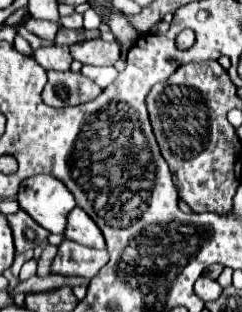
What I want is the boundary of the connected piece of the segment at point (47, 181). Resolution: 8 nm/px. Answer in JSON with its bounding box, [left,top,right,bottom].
[17,174,75,234]

